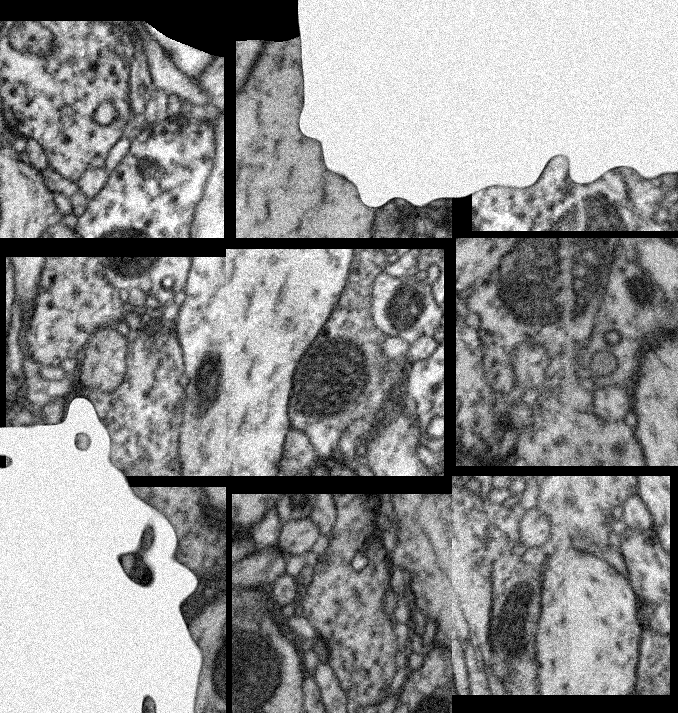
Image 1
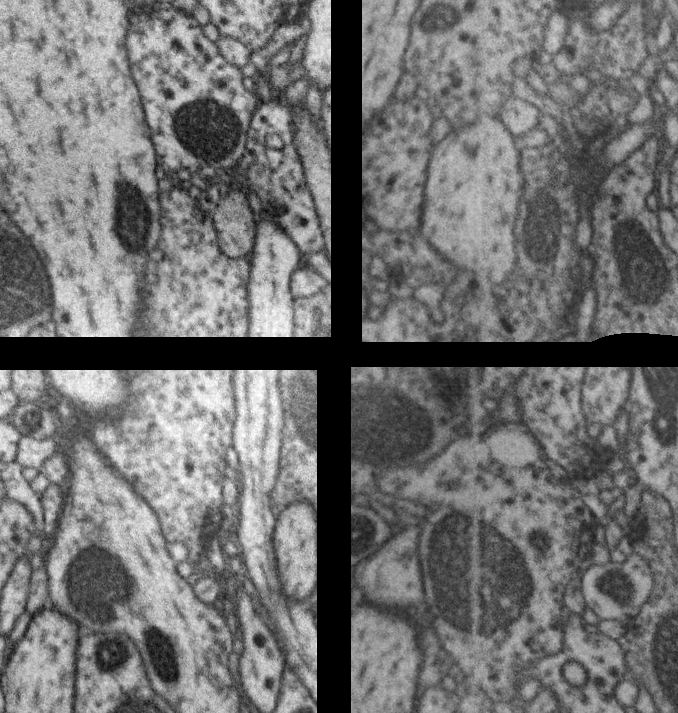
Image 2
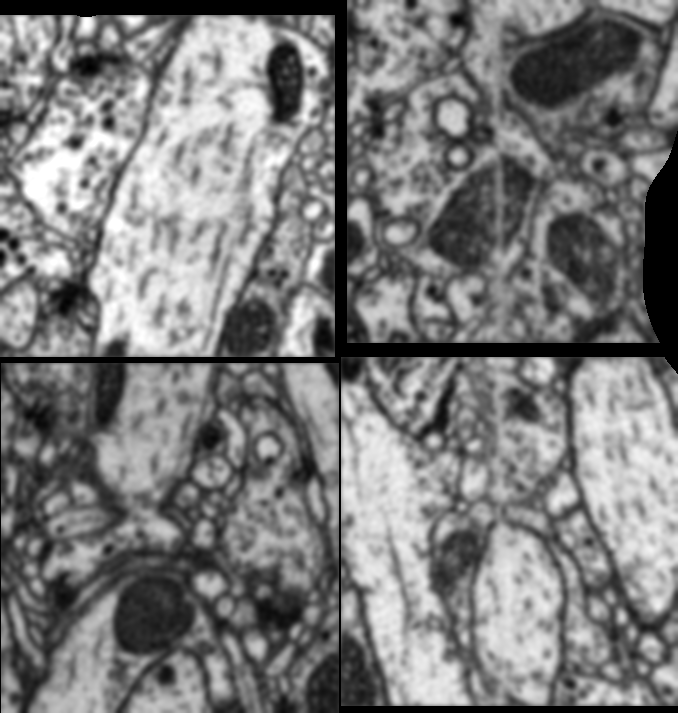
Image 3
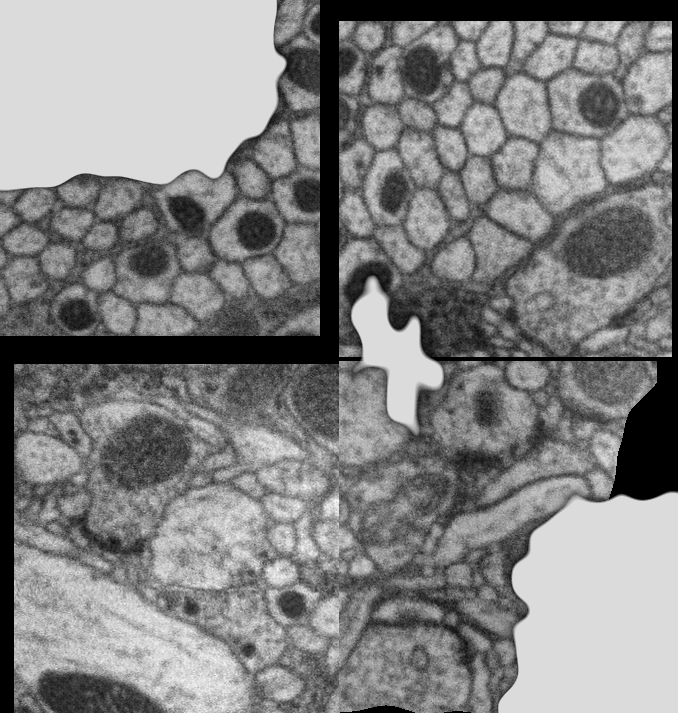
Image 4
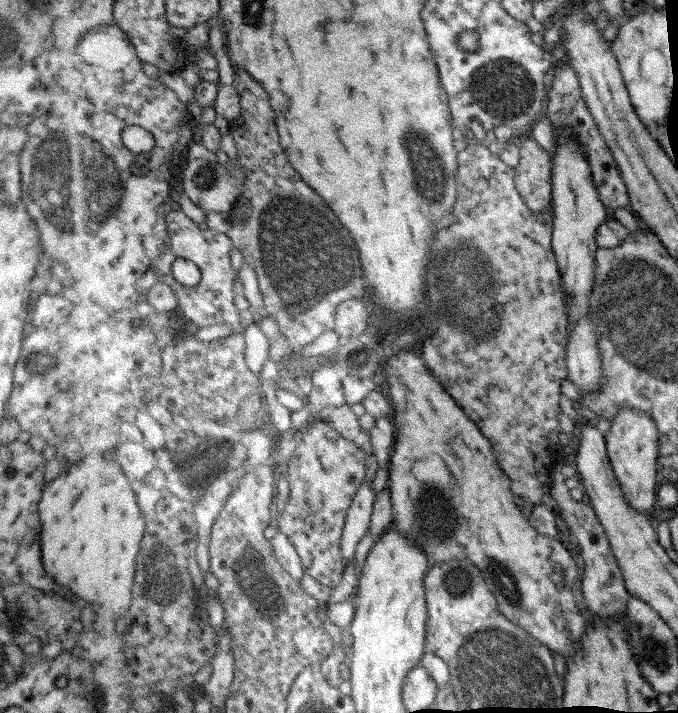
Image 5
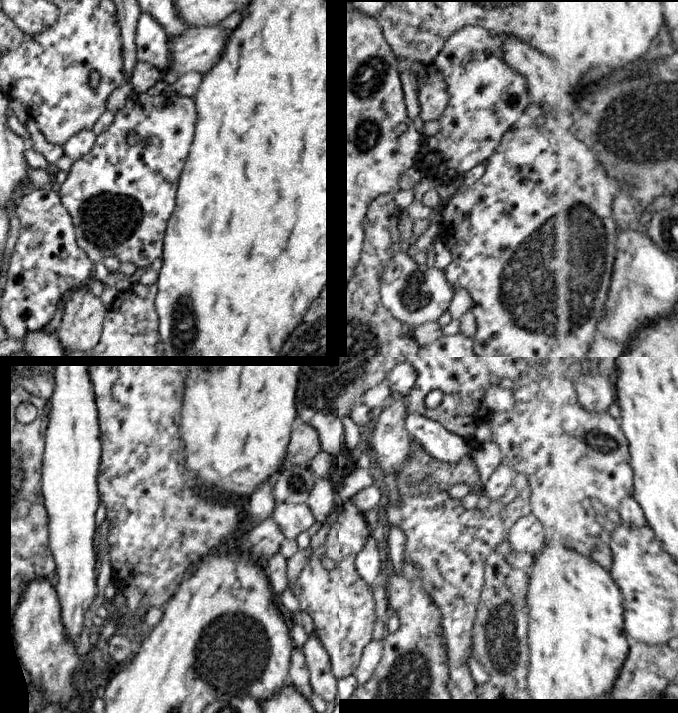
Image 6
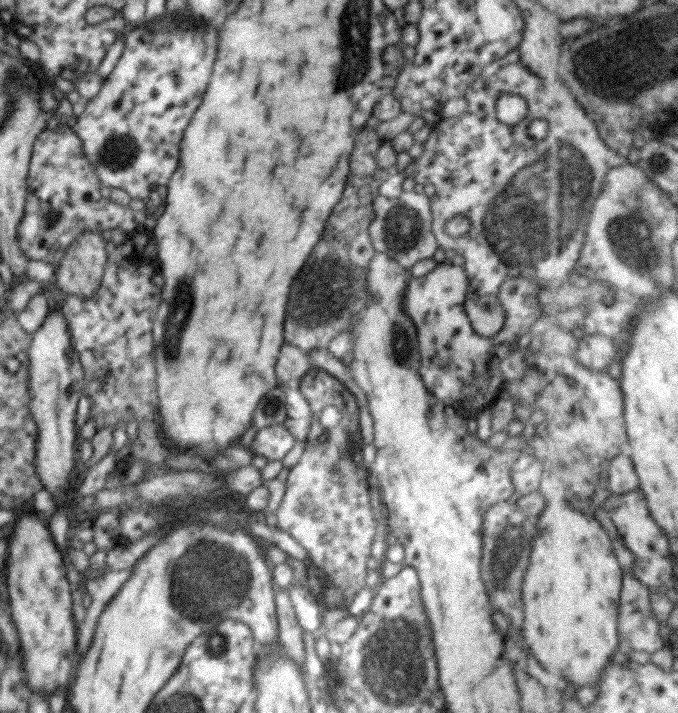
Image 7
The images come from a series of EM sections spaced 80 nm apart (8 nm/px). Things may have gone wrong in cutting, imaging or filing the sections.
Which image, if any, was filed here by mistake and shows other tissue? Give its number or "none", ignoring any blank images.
4

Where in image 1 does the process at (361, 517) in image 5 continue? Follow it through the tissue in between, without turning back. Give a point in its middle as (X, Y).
(333, 696)

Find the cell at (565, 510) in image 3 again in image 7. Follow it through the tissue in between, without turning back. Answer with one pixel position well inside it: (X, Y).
(623, 478)

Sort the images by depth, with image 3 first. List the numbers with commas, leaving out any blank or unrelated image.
3, 7, 1, 6, 2, 5

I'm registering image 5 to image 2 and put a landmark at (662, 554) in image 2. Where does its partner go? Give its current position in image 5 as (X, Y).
(263, 145)

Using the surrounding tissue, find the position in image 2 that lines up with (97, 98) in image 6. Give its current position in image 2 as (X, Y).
(219, 9)

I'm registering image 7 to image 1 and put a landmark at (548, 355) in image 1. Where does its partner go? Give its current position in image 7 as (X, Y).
(532, 298)

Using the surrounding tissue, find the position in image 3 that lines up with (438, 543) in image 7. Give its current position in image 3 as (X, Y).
(384, 556)

